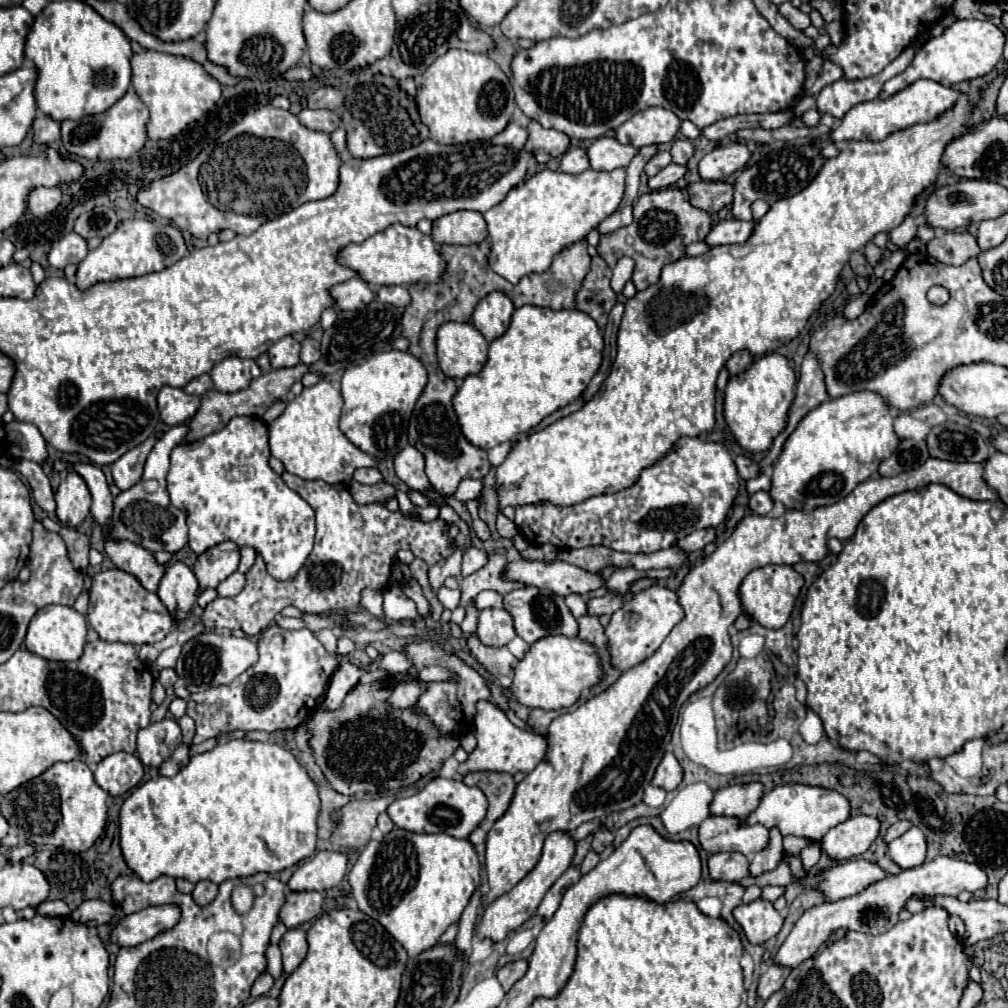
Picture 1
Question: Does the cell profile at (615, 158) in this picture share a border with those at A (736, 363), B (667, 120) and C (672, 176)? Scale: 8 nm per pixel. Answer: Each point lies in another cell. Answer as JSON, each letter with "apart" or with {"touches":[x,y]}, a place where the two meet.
{"A":"apart","B":{"touches":[626,143]},"C":"apart"}

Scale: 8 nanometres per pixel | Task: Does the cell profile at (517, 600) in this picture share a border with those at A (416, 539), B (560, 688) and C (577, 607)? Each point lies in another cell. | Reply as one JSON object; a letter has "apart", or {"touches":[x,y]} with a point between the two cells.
{"A":"apart","B":{"touches":[554,634]},"C":{"touches":[569,608]}}

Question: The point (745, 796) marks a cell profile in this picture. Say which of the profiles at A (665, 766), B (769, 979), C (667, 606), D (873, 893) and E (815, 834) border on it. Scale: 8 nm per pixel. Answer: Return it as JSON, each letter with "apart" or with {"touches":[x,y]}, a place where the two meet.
{"A":"apart","B":"apart","C":"apart","D":"apart","E":{"touches":[757,806]}}

